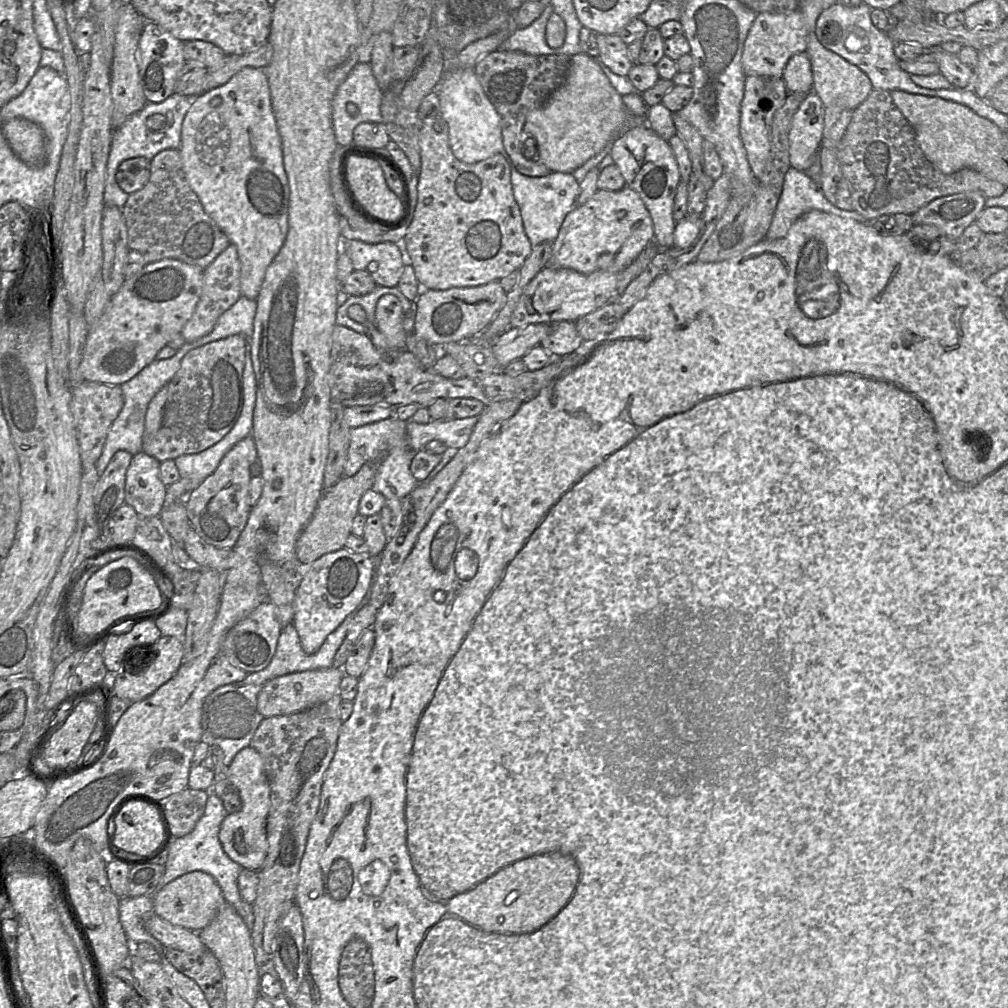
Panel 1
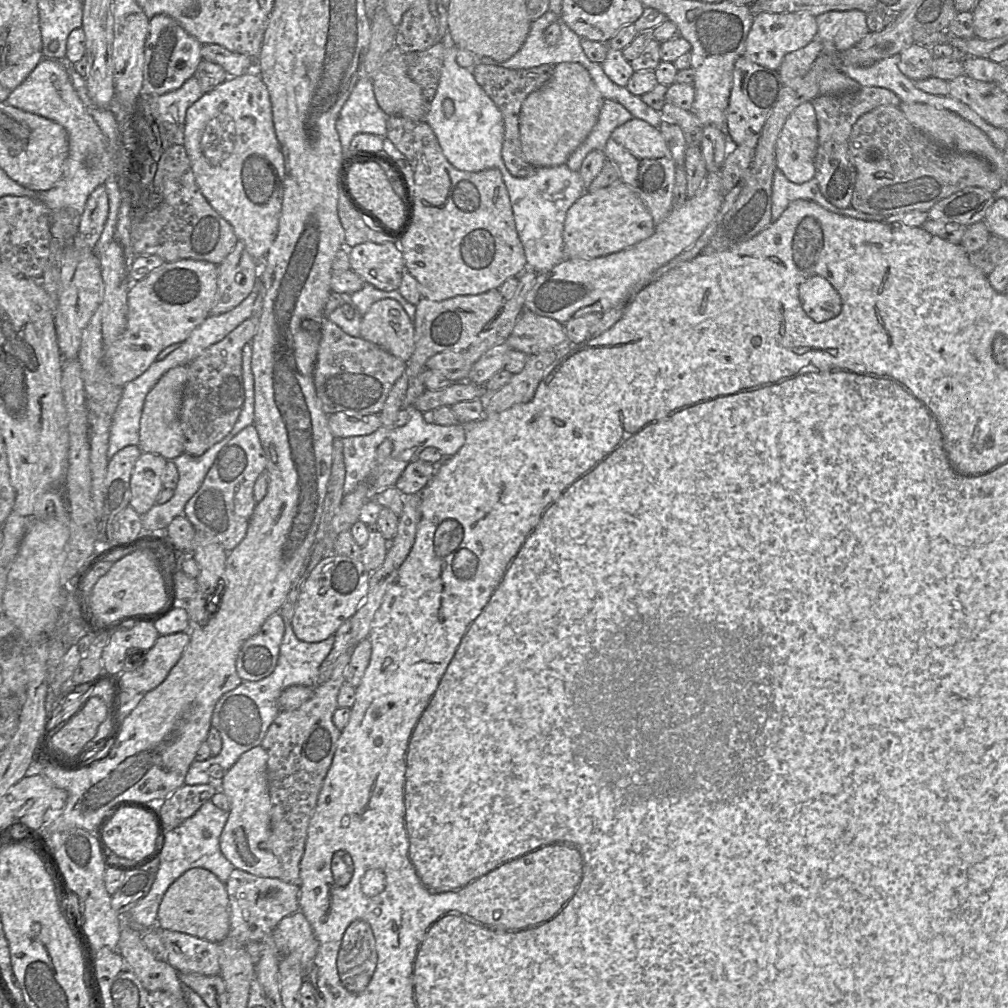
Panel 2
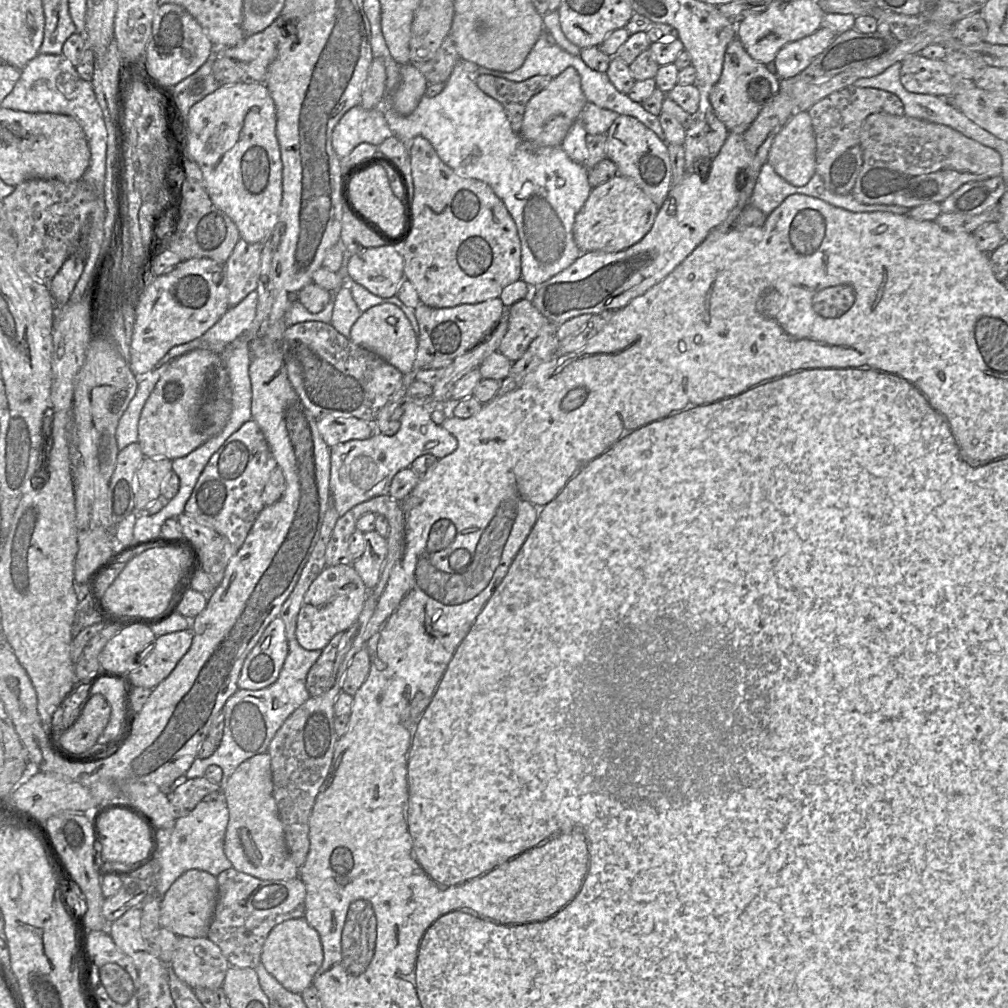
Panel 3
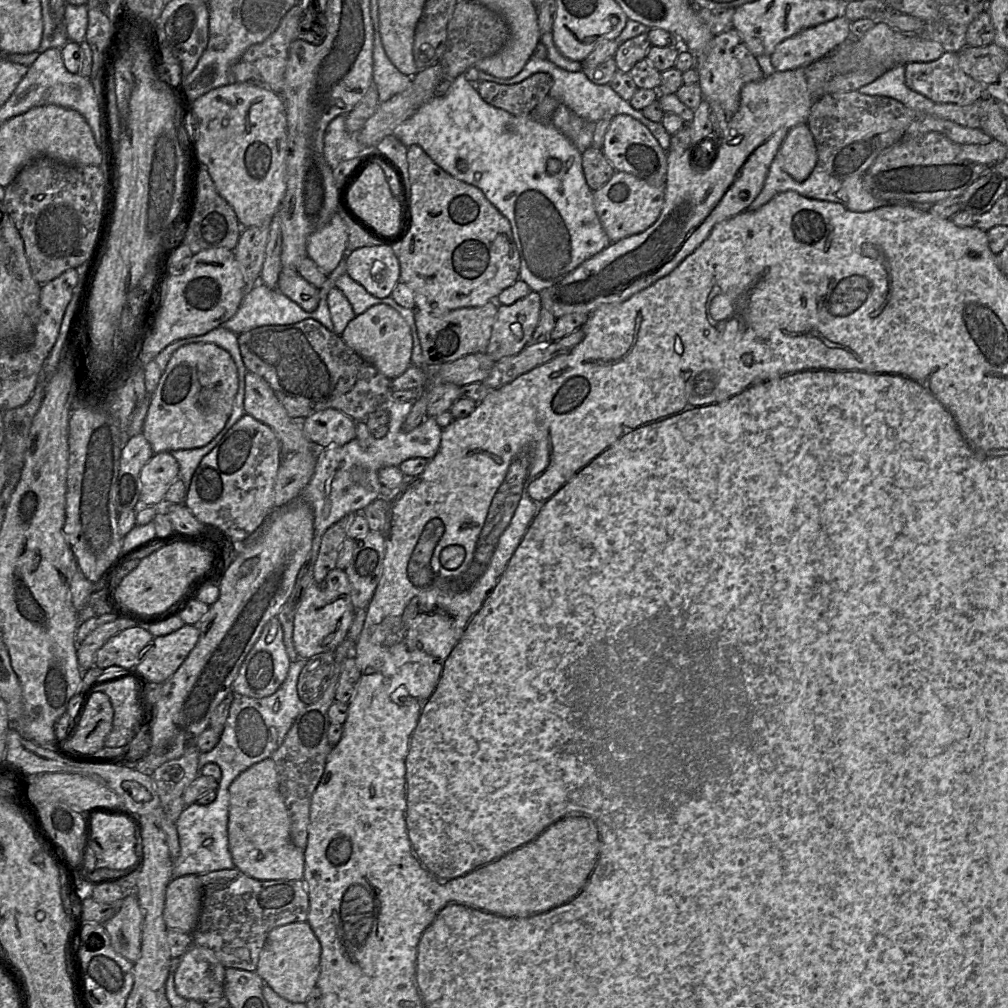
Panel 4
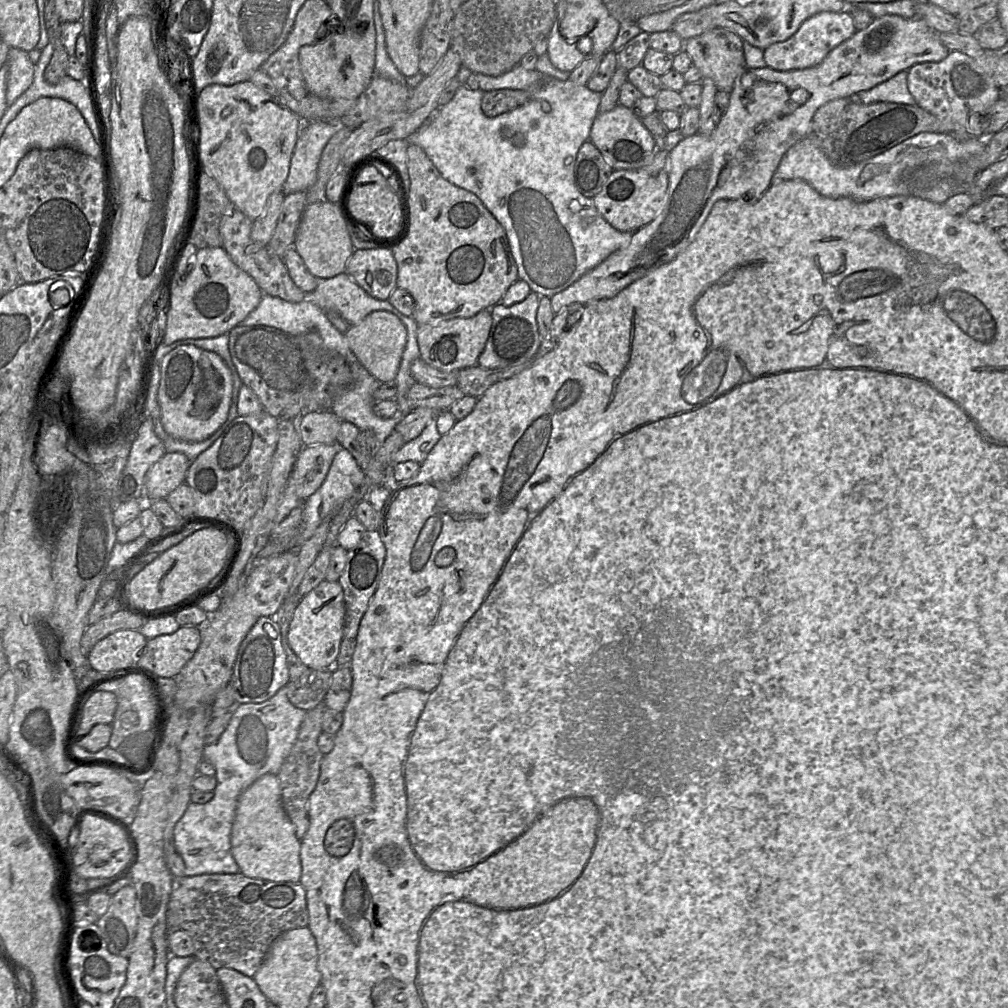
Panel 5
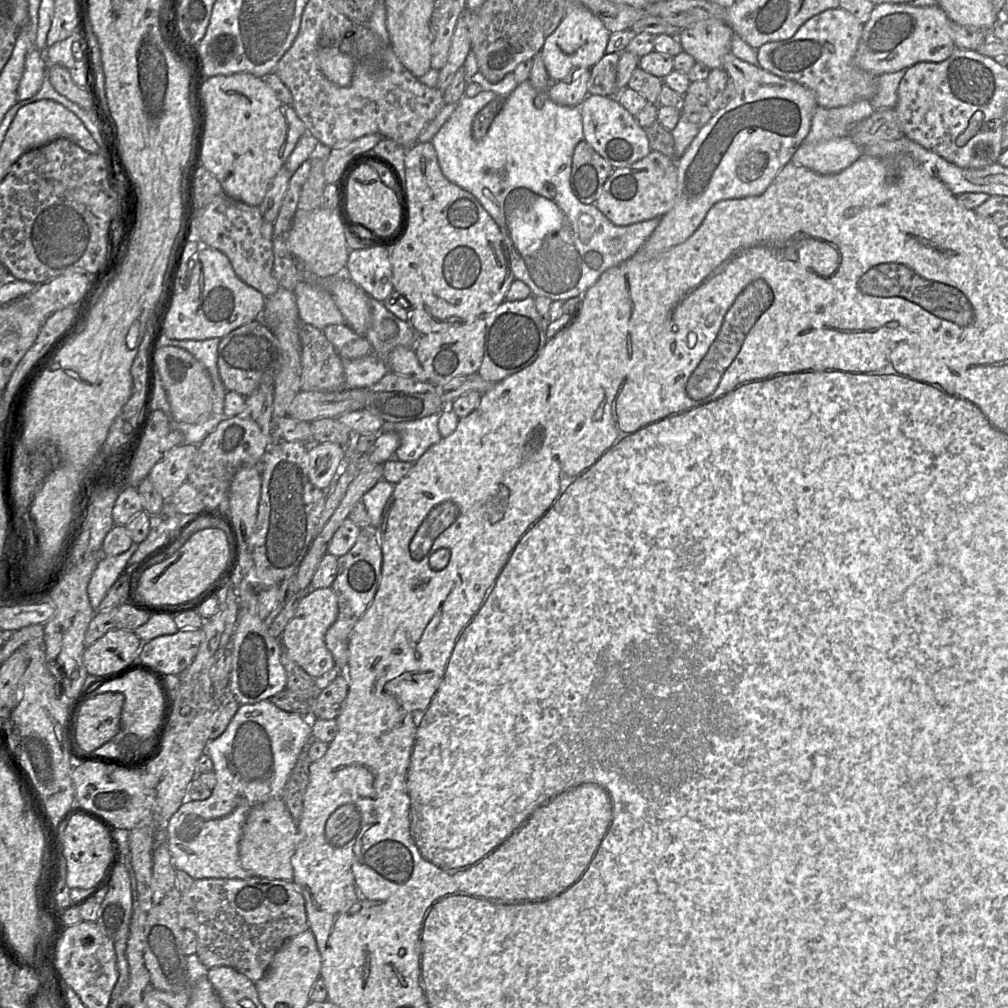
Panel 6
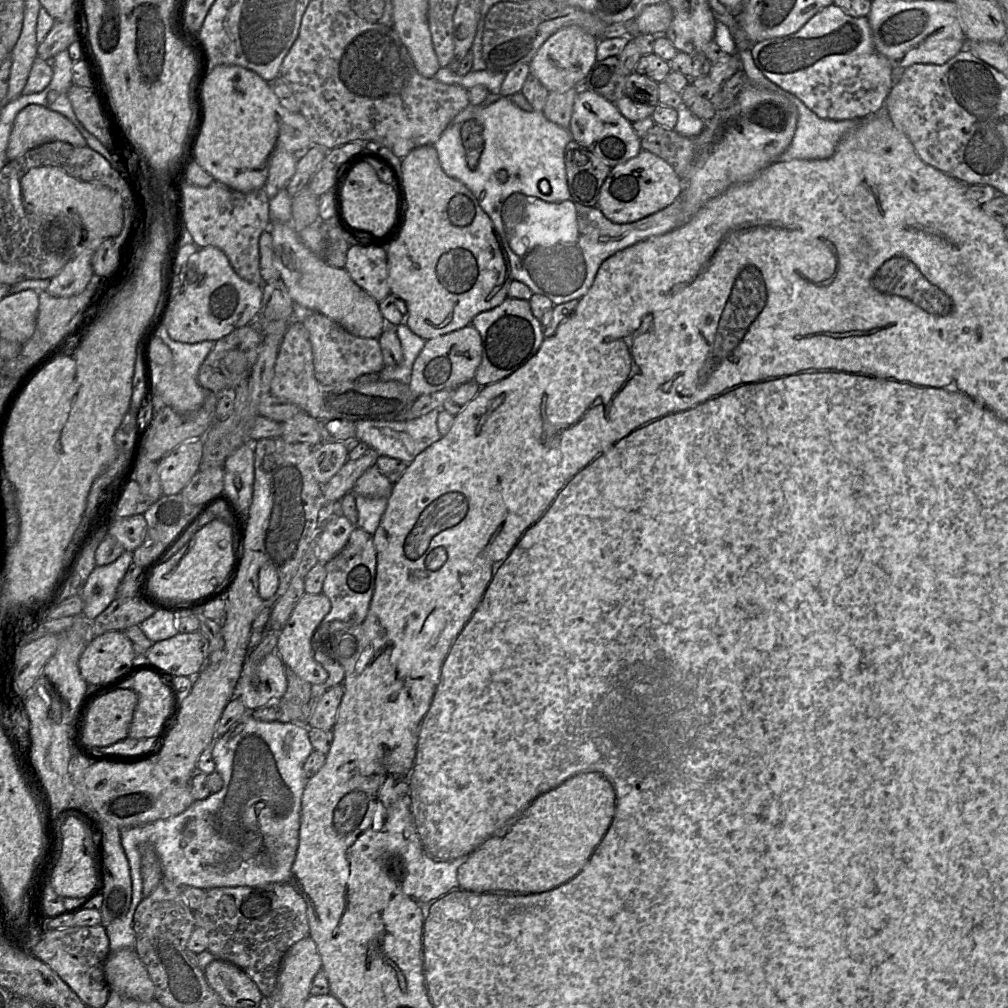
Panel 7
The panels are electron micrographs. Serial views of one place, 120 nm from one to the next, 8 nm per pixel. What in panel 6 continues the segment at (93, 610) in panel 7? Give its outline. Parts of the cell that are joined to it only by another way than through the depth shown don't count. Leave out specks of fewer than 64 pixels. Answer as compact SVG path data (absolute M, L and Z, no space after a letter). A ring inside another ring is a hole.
M133 542L130 548L121 554L100 558L87 585L87 593L94 613L110 587L124 572L128 560L137 548L138 544Z

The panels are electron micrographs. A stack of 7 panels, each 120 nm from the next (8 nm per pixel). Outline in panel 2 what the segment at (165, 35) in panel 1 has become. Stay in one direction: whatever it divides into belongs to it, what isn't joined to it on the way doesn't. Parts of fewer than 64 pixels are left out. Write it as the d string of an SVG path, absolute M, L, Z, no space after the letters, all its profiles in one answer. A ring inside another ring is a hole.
M158 14L152 17L144 49L142 96L160 96L180 88L194 75L202 60L201 46L170 16Z

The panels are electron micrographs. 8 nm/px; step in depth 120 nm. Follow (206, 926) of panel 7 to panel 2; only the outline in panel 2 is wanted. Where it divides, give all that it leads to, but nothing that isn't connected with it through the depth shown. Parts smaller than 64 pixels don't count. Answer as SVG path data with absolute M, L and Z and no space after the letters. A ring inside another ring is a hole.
M235 868L225 886L229 898L228 937L240 944L262 941L284 917L299 910L300 887L280 878L259 877Z

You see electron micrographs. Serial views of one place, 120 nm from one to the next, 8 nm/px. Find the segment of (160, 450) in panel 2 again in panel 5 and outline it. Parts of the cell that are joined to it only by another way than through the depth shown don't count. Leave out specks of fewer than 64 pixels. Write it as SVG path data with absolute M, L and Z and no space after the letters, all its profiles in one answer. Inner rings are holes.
M180 345L161 362L158 402L164 430L173 438L200 442L209 438L227 419L232 400L231 370L215 352Z

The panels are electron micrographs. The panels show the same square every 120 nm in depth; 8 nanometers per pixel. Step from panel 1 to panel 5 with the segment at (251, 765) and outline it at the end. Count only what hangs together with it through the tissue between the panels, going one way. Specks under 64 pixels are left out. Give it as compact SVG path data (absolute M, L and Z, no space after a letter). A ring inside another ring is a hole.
M262 775L241 793L236 807L231 830L231 854L240 872L247 877L267 881L299 883L302 870L300 841L282 806L277 775Z

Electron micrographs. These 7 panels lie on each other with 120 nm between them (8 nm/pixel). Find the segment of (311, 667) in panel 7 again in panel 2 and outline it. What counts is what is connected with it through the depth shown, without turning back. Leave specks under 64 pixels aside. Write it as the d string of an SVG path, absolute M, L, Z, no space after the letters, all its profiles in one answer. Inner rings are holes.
M334 553L325 556L311 571L299 594L291 622L296 637L315 643L334 635L364 601L370 574L359 559Z

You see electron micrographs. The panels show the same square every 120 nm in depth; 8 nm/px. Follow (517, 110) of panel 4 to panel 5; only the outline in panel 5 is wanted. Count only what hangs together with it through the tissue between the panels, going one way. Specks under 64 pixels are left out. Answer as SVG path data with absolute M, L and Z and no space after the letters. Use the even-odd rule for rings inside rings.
M498 89L483 91L481 108L485 116L496 117L509 112L533 98L533 91Z

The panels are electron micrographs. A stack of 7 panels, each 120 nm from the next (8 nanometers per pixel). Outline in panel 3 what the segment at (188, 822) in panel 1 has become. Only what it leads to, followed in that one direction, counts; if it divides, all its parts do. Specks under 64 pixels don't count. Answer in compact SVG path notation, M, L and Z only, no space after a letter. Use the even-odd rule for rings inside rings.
M205 776L175 781L170 792L174 817L178 819L188 815L207 794L219 790L220 783L211 781Z

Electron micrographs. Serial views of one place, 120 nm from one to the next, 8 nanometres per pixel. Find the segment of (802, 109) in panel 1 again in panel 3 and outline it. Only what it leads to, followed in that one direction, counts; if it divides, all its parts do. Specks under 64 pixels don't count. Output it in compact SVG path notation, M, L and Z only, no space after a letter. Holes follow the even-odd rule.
M808 111L792 117L777 133L767 161L793 186L806 185L815 171L816 140Z

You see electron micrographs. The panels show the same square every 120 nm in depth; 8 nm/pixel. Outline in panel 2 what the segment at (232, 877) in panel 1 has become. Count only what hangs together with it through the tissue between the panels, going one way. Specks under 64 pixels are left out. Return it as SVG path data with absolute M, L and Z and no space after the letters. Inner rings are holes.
M210 799L179 826L167 830L159 855L160 864L154 882L149 892L137 902L128 912L128 915L120 916L124 924L135 927L142 931L142 934L143 930L156 926L158 909L165 892L172 883L191 868L202 867L208 869L223 883L227 882L231 872L235 869L220 849L220 835L228 817L229 812L218 808Z

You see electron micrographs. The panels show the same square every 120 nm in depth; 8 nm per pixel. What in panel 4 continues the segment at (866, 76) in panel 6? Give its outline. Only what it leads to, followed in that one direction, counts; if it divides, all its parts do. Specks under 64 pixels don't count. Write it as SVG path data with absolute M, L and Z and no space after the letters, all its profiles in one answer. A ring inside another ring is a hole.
M844 16L804 29L783 40L770 55L776 71L794 70L824 57L851 36L851 22Z

